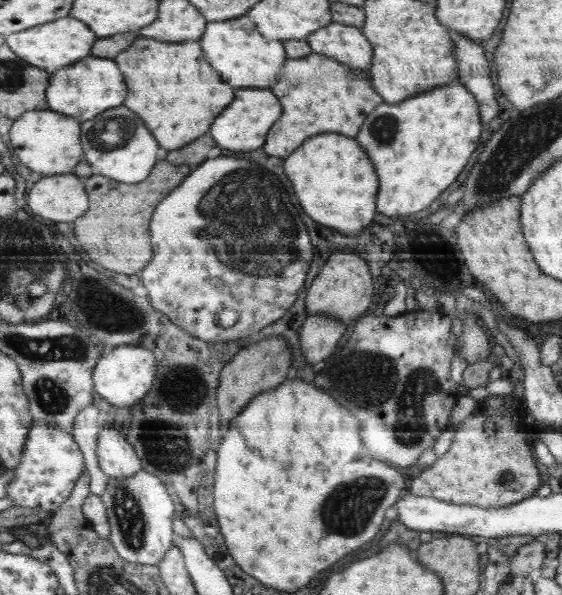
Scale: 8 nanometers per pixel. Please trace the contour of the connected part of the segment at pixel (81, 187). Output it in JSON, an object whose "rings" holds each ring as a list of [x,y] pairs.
{"rings":[[[72,173],[44,176],[28,198],[36,216],[74,224],[91,210],[91,197],[86,180]]]}

